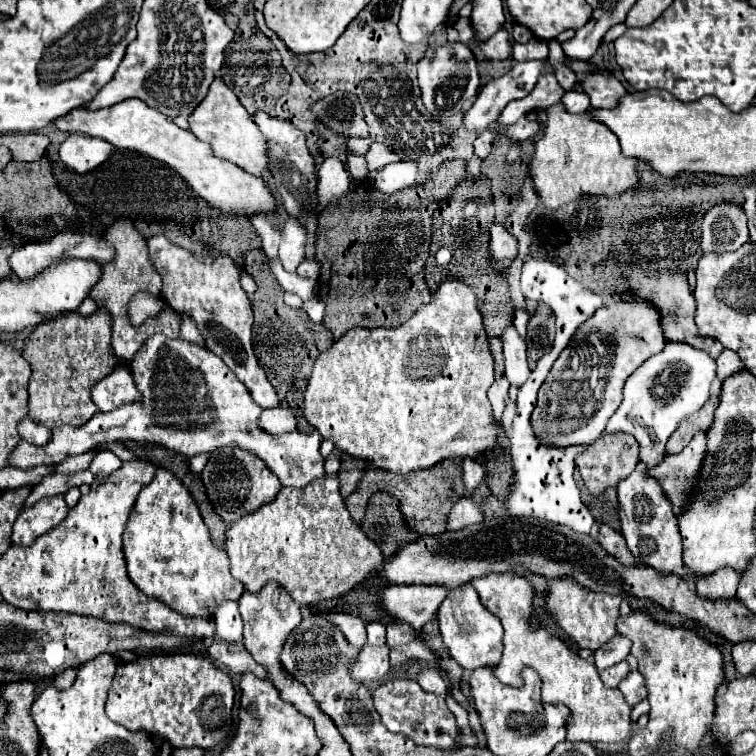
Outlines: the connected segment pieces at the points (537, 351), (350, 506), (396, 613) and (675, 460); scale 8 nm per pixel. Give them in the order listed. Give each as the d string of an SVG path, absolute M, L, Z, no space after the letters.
M539 304L535 308L533 318L527 324L527 360L533 366L549 348L555 336L555 316L553 312L545 306Z
M449 458L449 460L443 460L441 464L435 464L433 468L421 468L421 472L409 472L409 476L393 476L391 472L381 472L381 468L373 468L373 466L367 468L357 490L345 500L347 510L351 512L351 518L357 524L363 520L367 500L375 490L387 490L399 498L405 522L415 532L439 534L447 526L447 516L451 512L451 506L465 494L463 480L461 480L461 460Z
M387 586L379 594L379 604L389 616L409 622L419 630L437 616L445 596L447 590L441 586Z
M697 432L691 442L679 454L667 454L661 464L649 468L649 476L653 476L665 496L671 500L675 514L683 510L685 494L693 488L693 476L697 476L701 468L701 460L705 454L705 432Z

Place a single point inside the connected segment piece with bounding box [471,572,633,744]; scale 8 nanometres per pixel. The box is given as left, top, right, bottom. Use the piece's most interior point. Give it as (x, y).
(599, 715)

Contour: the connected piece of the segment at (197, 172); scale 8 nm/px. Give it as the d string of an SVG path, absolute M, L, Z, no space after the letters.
M137 98L123 100L115 106L101 108L95 112L75 108L73 112L57 118L55 126L63 132L77 132L109 140L109 144L113 144L119 150L133 150L143 156L165 162L167 166L177 170L203 200L207 200L211 206L219 208L225 214L255 216L269 214L271 210L275 210L275 196L271 188L263 182L263 178L245 172L233 162L213 156L209 144L195 138L189 130L179 128L177 124L173 124L173 120L165 118L159 110L149 108L145 102Z

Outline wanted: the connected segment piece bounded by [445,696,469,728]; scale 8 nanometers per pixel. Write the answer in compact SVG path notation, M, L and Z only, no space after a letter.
M447 696L445 700L447 700L449 710L457 716L457 724L459 724L461 728L467 728L467 724L469 724L469 712L467 712L467 710L465 710L453 696Z

